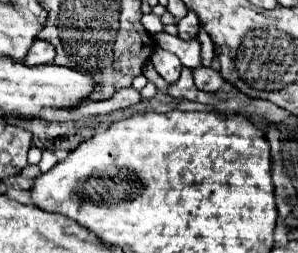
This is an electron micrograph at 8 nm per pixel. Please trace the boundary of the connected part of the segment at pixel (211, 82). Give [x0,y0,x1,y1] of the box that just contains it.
[193,67,227,91]

